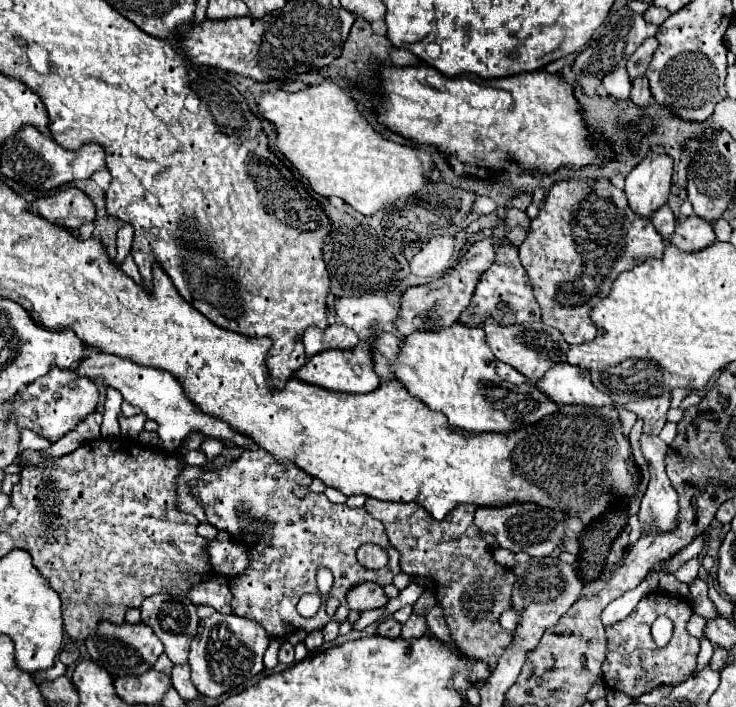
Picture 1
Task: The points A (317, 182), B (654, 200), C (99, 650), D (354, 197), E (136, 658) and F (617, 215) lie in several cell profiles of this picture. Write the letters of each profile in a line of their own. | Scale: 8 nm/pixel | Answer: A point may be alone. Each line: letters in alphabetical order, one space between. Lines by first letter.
A D
B
C E
F

